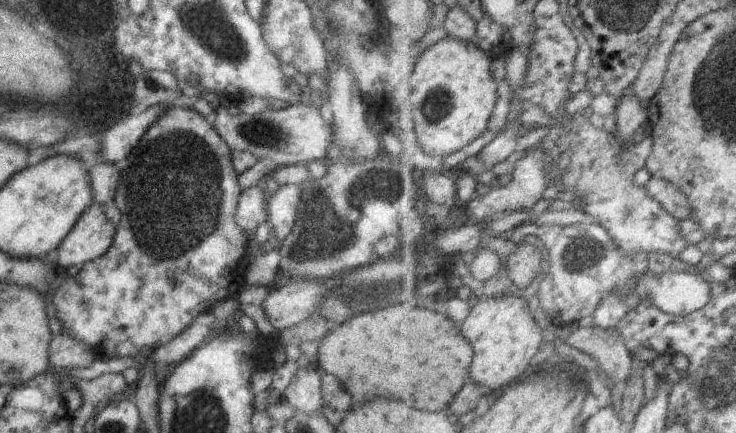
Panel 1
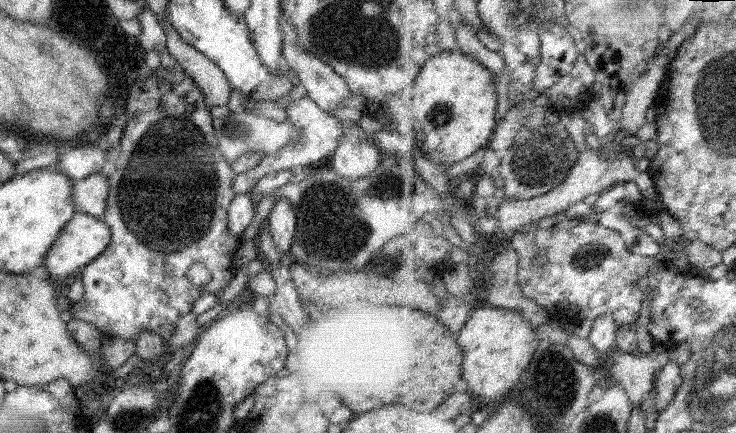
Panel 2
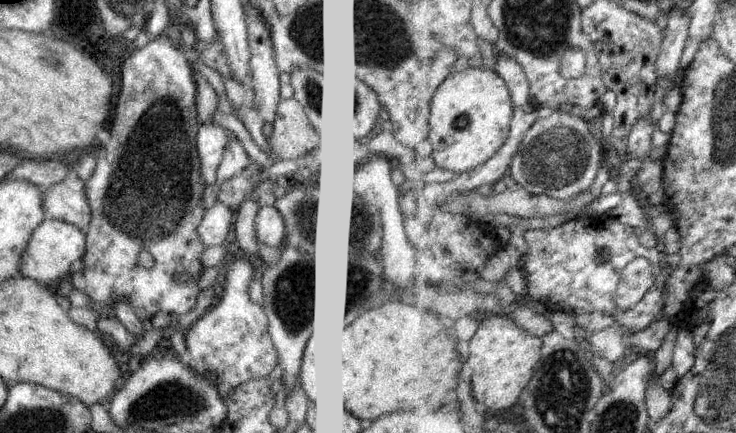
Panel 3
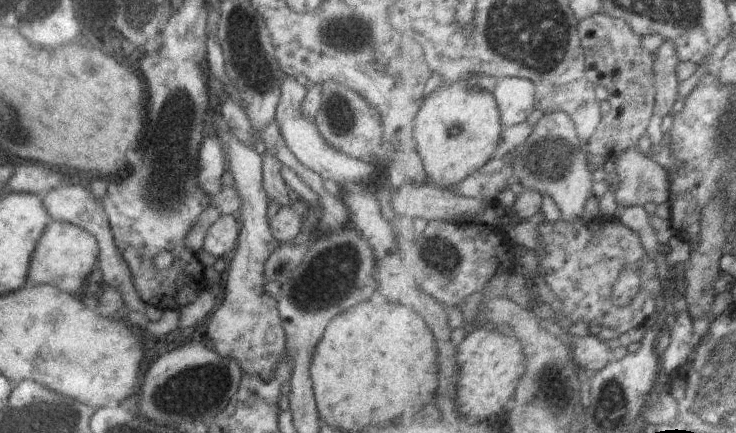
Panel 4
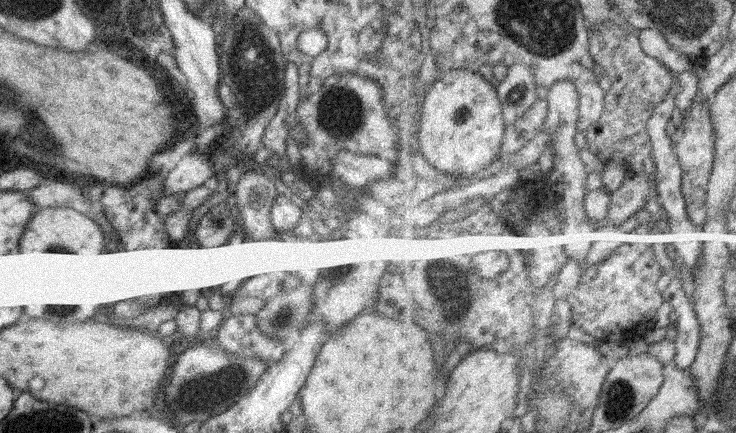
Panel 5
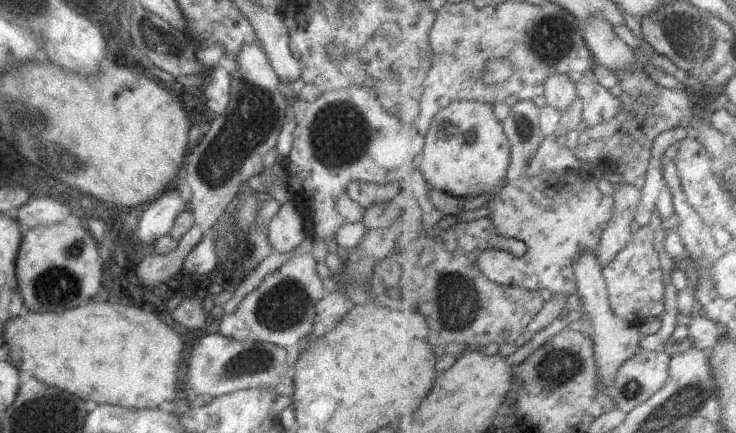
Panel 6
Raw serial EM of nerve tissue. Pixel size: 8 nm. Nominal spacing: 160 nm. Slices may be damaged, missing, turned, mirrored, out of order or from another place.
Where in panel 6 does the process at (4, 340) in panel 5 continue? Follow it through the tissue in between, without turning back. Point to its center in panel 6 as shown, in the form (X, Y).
(105, 353)

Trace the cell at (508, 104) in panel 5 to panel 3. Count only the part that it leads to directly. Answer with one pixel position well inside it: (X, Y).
(512, 73)

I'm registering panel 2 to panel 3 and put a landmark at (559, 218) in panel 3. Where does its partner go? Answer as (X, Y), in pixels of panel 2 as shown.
(549, 218)

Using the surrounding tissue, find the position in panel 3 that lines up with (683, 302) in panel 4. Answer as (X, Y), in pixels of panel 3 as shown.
(692, 302)

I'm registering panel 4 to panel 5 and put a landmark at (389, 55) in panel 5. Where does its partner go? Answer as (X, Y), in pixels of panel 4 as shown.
(390, 74)

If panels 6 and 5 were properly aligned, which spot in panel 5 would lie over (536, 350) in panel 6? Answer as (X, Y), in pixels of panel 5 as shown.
(536, 360)

